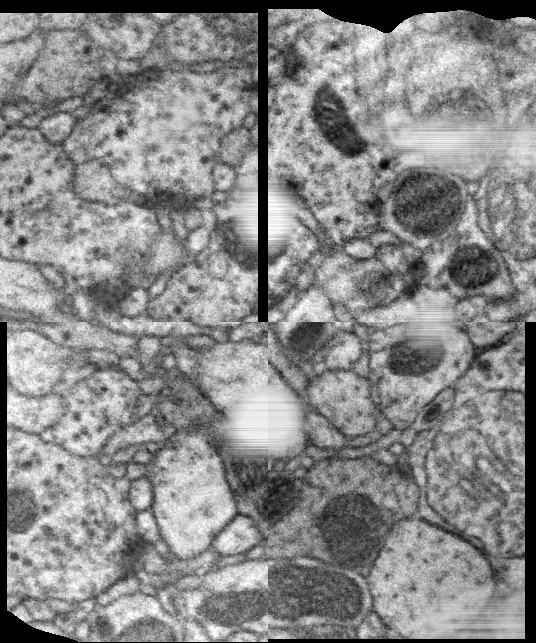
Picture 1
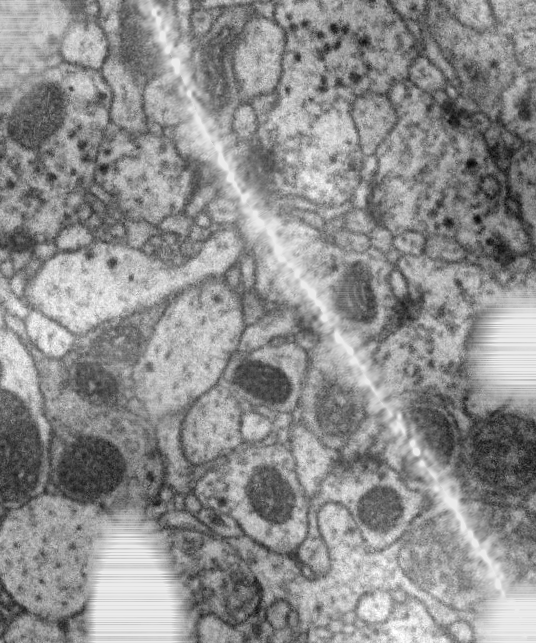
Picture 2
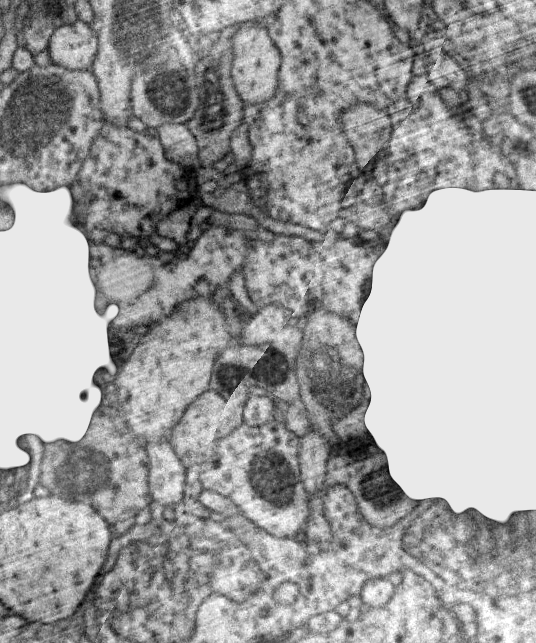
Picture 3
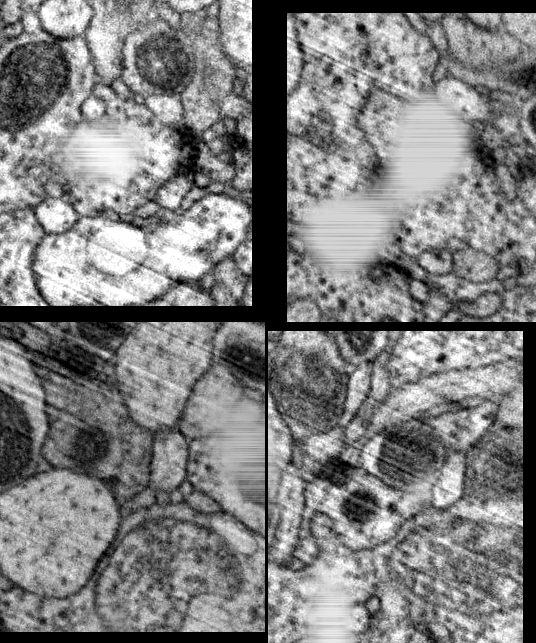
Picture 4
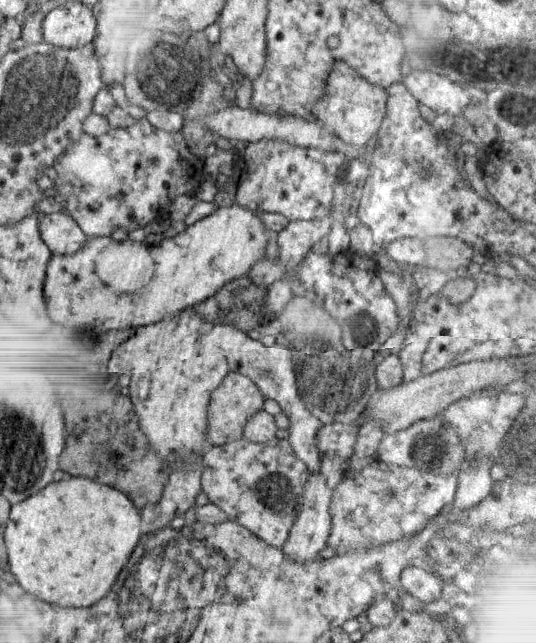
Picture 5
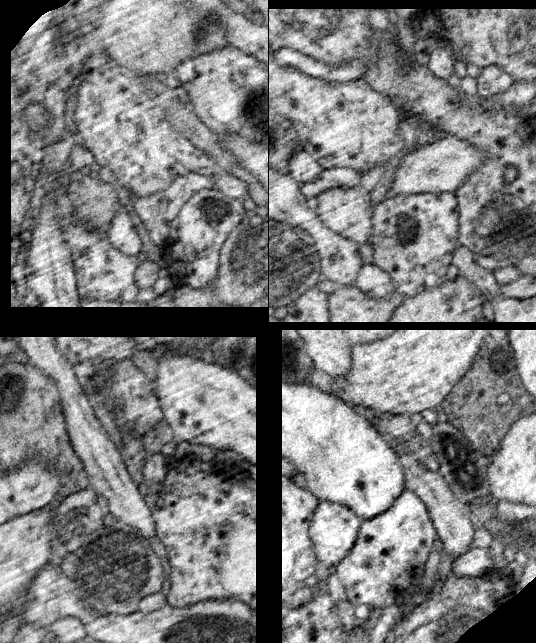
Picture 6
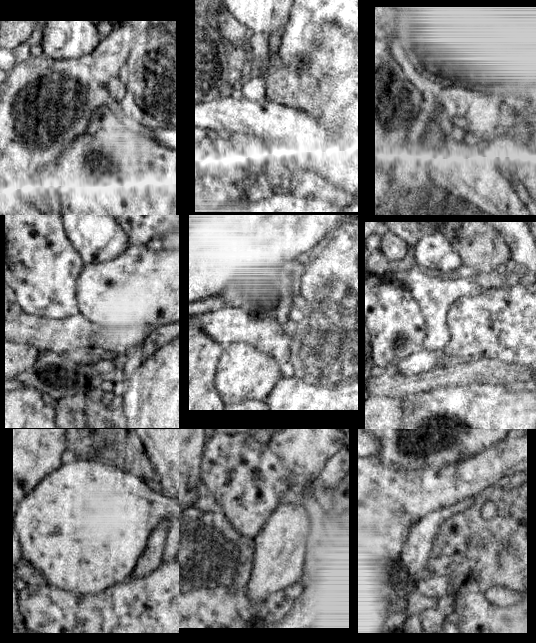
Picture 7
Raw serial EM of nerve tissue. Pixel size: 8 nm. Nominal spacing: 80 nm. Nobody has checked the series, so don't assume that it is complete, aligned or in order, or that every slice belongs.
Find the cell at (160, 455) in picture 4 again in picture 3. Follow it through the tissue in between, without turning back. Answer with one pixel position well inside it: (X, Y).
(167, 474)

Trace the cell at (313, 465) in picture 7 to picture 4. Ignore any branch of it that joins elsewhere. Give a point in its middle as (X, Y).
(325, 448)

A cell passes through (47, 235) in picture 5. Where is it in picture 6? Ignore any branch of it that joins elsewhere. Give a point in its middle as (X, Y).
(335, 526)

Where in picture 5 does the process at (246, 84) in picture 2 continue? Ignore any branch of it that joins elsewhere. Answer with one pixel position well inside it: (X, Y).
(243, 24)

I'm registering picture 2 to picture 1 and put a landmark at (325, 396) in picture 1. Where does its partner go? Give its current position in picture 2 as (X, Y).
(210, 413)

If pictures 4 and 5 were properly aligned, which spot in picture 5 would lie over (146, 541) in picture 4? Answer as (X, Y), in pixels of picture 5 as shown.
(162, 552)

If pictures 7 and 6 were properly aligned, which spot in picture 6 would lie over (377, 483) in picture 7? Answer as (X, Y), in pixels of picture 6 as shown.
(331, 134)

